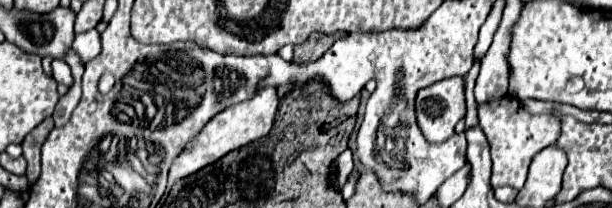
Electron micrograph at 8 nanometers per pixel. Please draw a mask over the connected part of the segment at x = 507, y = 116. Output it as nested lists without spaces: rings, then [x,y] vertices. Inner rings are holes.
[[[510,95],[478,105],[478,121],[492,153],[492,187],[510,185],[514,189],[522,189],[532,157],[544,147],[556,143],[556,139],[560,137],[558,117],[532,115],[520,105],[516,97]]]

